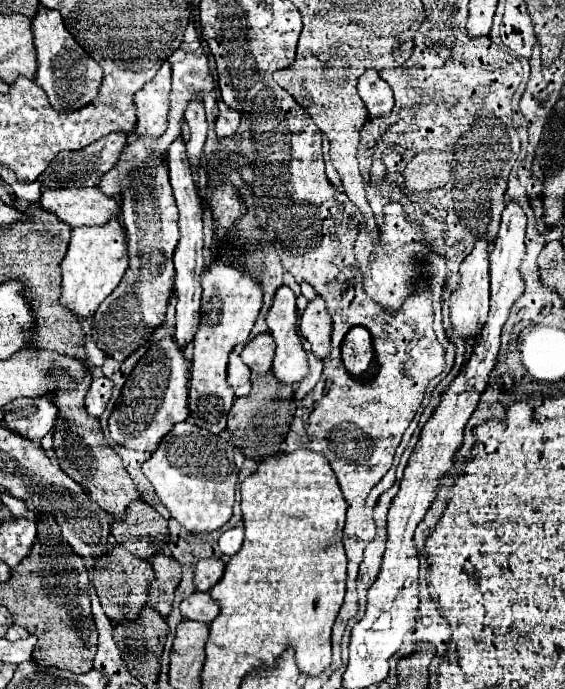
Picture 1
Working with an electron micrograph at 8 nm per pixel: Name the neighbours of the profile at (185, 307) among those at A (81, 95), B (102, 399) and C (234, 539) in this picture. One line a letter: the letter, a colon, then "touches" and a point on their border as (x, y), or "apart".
A: apart
B: apart
C: apart

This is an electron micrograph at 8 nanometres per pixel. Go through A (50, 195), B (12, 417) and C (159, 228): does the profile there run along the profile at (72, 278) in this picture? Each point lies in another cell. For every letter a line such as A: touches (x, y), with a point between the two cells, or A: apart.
A: touches (97, 225)
B: apart
C: touches (126, 267)

